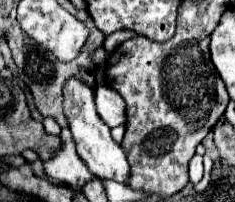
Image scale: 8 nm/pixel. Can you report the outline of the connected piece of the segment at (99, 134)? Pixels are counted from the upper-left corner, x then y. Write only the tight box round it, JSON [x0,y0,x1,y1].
[63,78,131,184]

